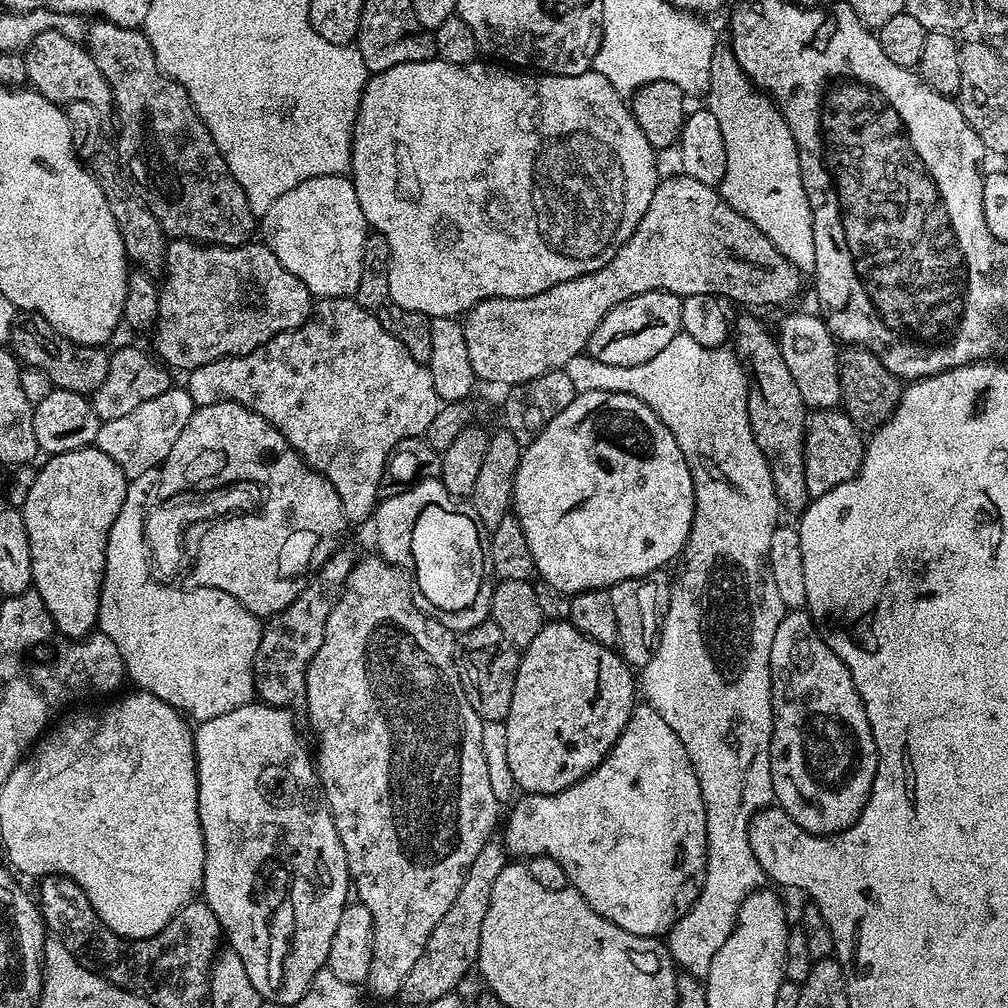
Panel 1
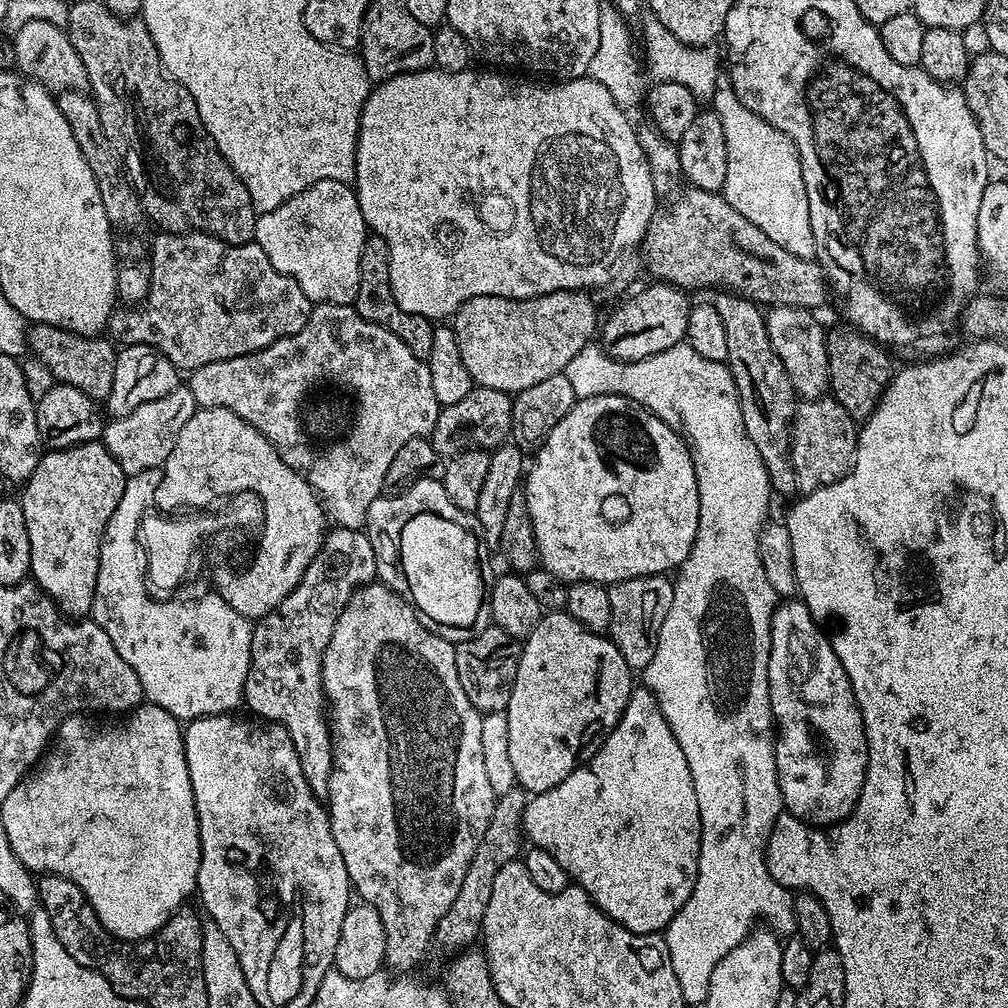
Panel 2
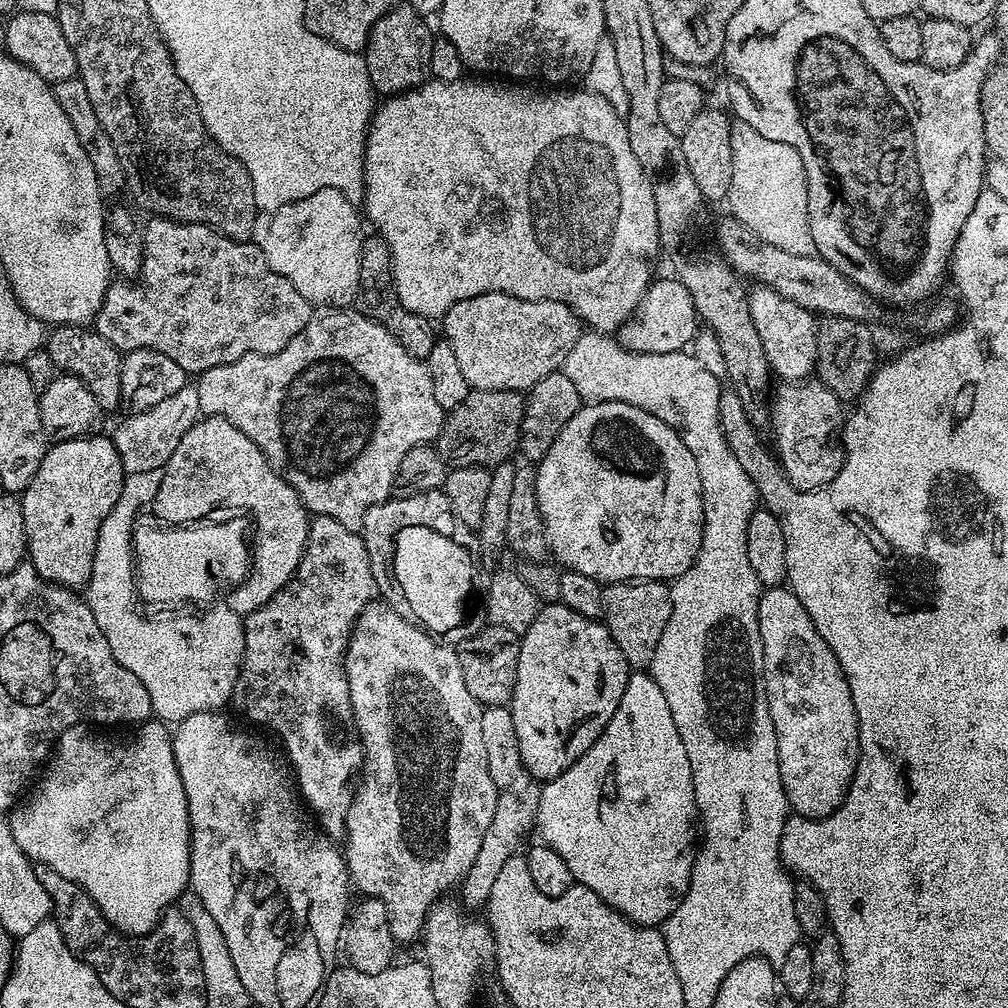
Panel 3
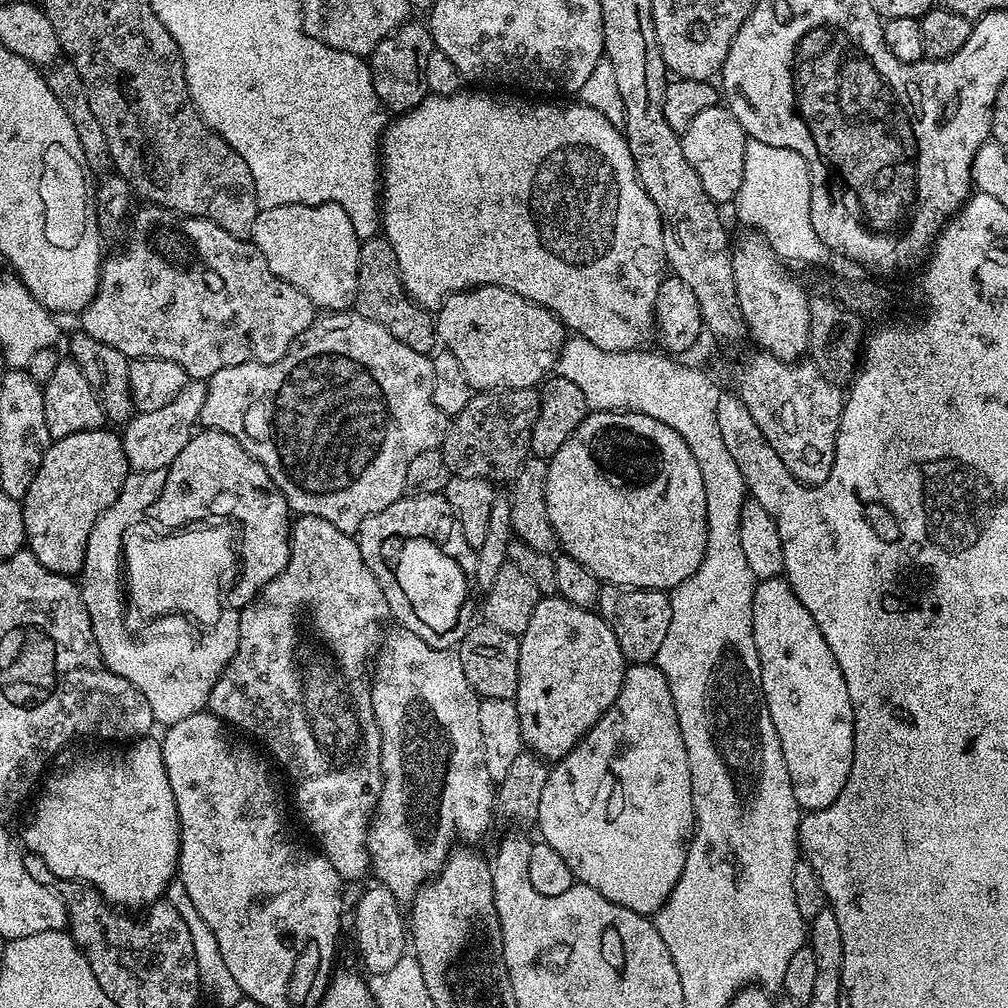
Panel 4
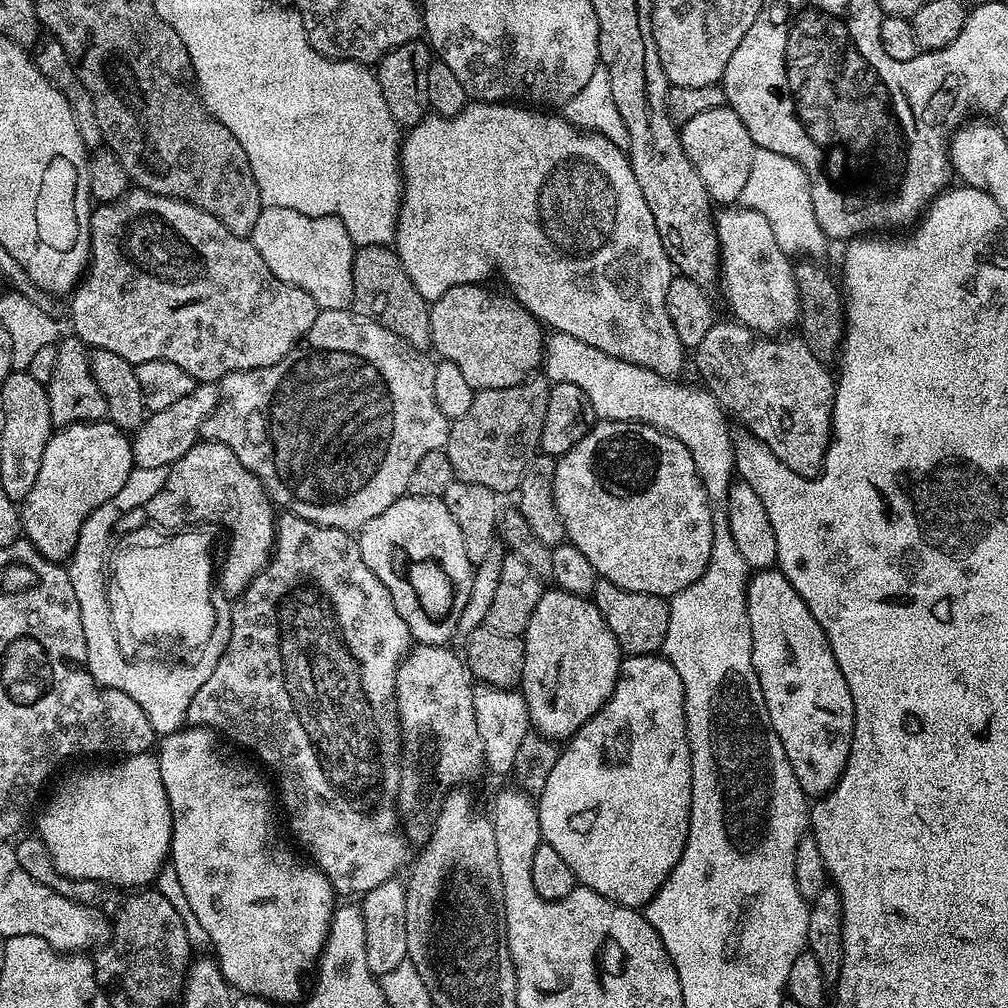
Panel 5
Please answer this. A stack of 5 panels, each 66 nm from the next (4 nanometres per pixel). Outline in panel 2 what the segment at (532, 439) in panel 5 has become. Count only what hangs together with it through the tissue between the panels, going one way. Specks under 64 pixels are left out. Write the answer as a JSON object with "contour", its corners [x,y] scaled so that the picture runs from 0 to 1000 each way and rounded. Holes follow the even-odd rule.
{"contour":[[[469,383],[455,399],[439,402],[427,434],[436,452],[447,454],[466,444],[487,446],[496,443],[508,431],[508,393],[498,387]]]}

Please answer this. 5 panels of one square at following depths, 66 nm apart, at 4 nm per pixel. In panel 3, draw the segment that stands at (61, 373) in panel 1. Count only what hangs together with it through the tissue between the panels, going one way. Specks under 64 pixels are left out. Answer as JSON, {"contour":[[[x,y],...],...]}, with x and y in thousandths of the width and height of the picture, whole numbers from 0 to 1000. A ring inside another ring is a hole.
{"contour":[[[62,321],[53,324],[46,333],[46,346],[55,364],[61,370],[75,373],[95,393],[104,409],[119,405],[122,350],[110,342],[101,331],[87,323]]]}

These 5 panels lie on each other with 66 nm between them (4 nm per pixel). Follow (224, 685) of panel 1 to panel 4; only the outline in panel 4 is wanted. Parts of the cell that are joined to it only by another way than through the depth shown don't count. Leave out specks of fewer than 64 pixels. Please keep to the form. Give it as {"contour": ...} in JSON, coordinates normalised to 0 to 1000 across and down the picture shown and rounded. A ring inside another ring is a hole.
{"contour":[[[167,466],[128,467],[125,478],[121,482],[118,494],[104,506],[93,518],[93,526],[89,526],[89,538],[85,538],[85,554],[81,565],[77,568],[77,578],[85,609],[89,609],[89,621],[93,625],[93,633],[97,637],[97,645],[103,654],[103,660],[113,669],[125,673],[141,688],[145,688],[145,696],[151,701],[151,713],[156,719],[166,720],[173,716],[181,716],[181,712],[188,712],[188,708],[199,705],[205,699],[208,688],[216,677],[216,673],[224,665],[228,653],[232,653],[232,645],[236,645],[236,617],[238,608],[229,601],[219,602],[218,616],[209,620],[206,627],[197,635],[194,631],[183,627],[180,631],[155,631],[152,635],[134,635],[123,620],[123,603],[125,604],[125,579],[121,574],[123,563],[123,527],[136,519],[144,511],[145,505],[161,490],[165,482]]]}

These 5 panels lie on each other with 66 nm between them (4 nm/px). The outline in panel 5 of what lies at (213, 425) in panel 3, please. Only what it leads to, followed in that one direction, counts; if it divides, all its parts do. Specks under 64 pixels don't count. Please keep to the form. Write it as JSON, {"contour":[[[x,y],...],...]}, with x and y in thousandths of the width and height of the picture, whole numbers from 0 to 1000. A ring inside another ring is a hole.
{"contour":[[[213,437],[195,438],[191,444],[185,446],[185,450],[181,450],[181,454],[177,454],[175,459],[167,464],[165,482],[161,482],[161,486],[157,486],[157,490],[153,490],[153,494],[149,494],[149,498],[142,504],[146,515],[160,526],[179,526],[184,522],[209,522],[213,516],[222,516],[222,520],[230,524],[228,554],[232,556],[232,569],[238,565],[242,567],[244,562],[244,575],[251,575],[266,561],[270,552],[274,539],[275,514],[270,495],[266,493],[254,471],[244,466],[223,440],[216,440]]]}

